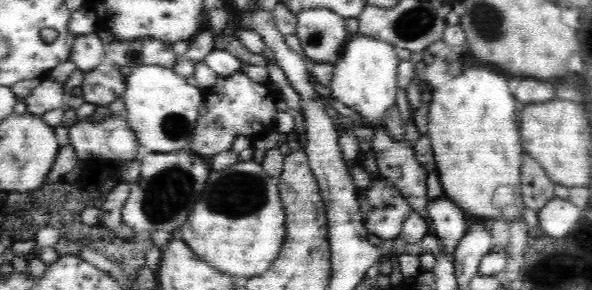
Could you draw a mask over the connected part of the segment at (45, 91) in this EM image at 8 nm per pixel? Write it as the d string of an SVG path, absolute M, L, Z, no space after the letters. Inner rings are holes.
M44 77L41 83L25 98L27 112L43 115L48 110L56 110L65 105L64 84Z

